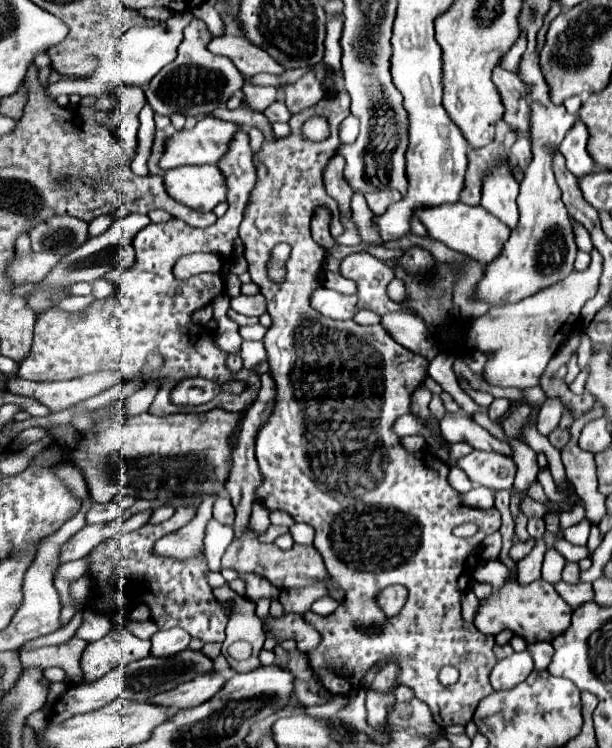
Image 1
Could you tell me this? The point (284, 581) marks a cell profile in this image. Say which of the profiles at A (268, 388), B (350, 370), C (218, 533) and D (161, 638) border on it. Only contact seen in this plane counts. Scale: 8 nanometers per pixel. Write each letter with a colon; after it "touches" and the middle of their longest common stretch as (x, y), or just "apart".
A: touches (241, 531)
B: touches (322, 559)
C: touches (224, 552)
D: apart

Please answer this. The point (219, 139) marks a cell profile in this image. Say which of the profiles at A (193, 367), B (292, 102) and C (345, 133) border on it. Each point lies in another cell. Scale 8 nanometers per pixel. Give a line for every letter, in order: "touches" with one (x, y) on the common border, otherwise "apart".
A: touches (229, 145)
B: apart
C: apart

